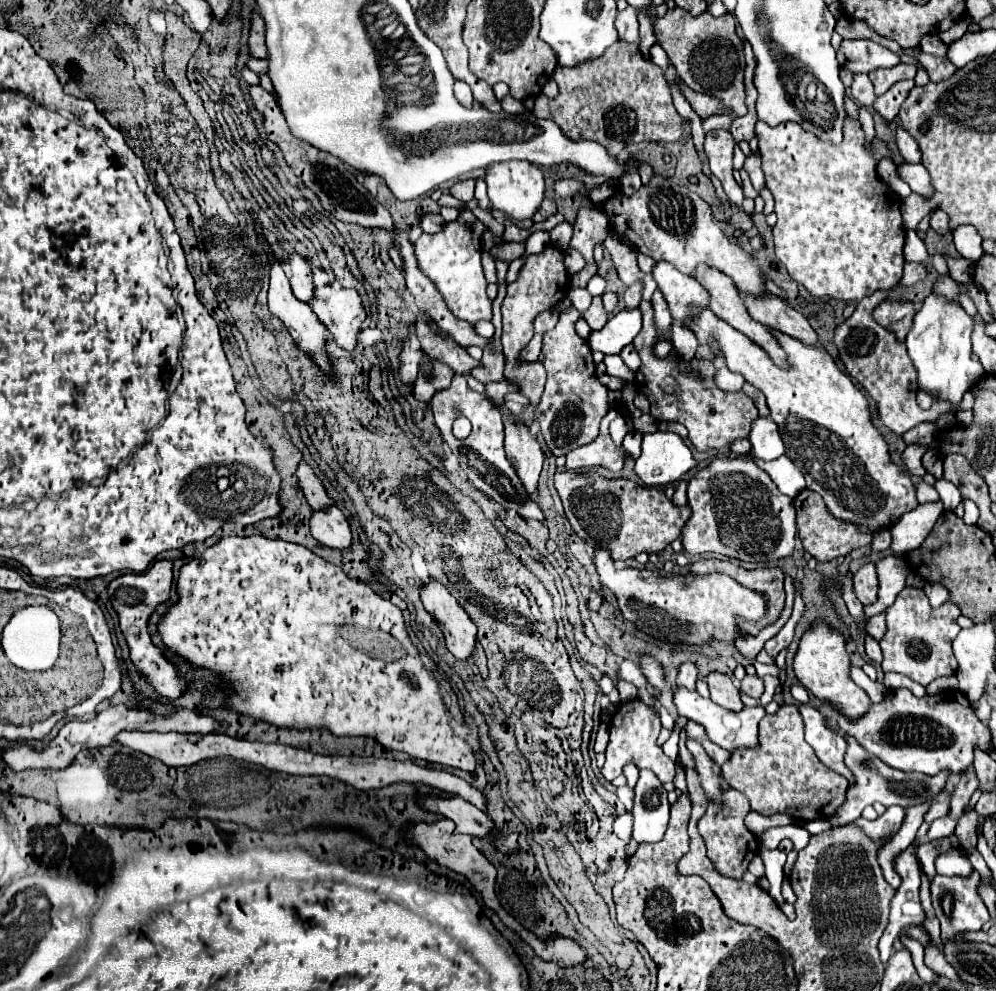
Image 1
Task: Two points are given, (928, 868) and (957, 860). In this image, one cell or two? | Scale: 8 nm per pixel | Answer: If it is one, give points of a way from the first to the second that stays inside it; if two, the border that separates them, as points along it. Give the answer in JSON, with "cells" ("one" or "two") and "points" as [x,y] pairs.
{"cells":"two","points":[[937,875],[935,859],[937,859],[937,857],[941,853],[945,853],[945,851],[960,848]]}

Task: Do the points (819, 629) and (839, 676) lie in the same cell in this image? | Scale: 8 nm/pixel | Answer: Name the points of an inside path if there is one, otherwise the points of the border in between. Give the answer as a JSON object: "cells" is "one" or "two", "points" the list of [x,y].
{"cells":"one","points":[[828,655]]}

